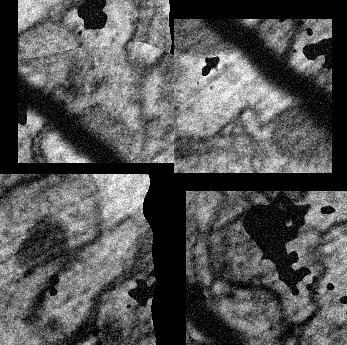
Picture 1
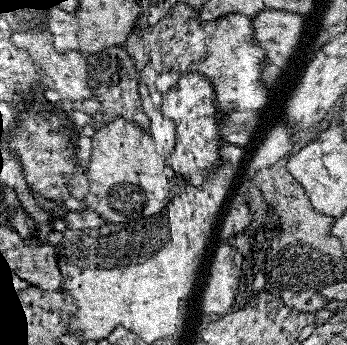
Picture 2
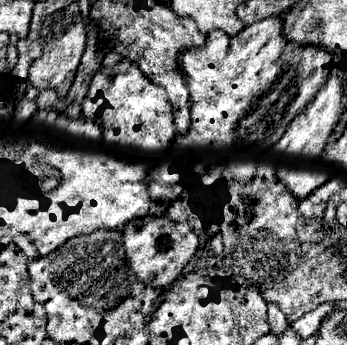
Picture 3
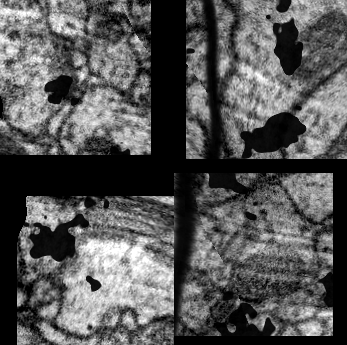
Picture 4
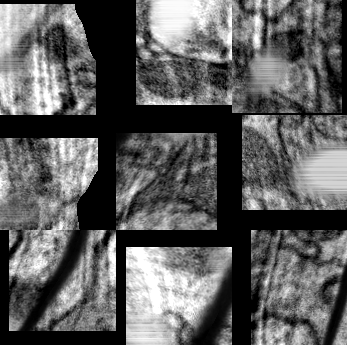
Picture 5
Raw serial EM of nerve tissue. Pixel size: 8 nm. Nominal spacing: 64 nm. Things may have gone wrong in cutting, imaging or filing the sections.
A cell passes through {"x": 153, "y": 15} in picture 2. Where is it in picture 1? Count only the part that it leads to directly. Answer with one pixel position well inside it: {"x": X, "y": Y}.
{"x": 232, "y": 208}

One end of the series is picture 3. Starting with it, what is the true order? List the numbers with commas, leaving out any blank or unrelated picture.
3, 5, 4, 1, 2

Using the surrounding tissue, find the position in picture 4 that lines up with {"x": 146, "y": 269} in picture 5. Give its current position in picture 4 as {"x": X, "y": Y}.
{"x": 106, "y": 267}

